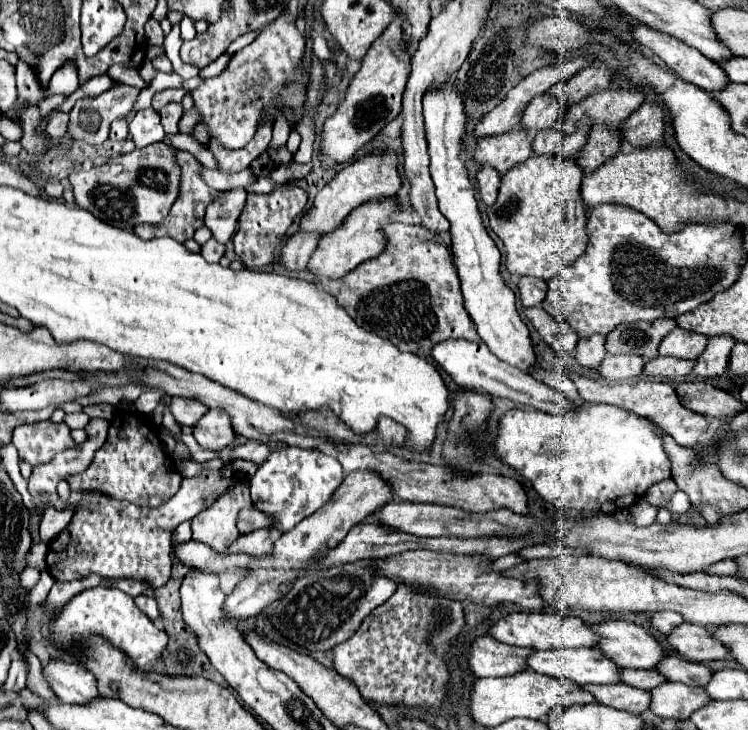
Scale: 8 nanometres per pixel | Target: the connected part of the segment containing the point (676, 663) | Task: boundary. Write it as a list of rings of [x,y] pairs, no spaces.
[[[671,655],[657,665],[657,671],[665,675],[669,681],[681,681],[685,685],[705,687],[707,679],[711,679],[713,669],[703,663],[695,663],[695,661],[687,661],[683,657]]]

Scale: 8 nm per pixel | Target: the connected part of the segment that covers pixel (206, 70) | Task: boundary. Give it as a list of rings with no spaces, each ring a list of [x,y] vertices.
[[[225,52],[214,62],[210,63],[200,71],[200,76],[206,79],[215,77],[226,69],[230,56]]]

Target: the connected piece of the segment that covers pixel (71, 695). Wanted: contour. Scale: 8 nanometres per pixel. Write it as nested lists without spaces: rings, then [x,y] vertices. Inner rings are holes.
[[[59,655],[49,657],[47,665],[43,665],[43,675],[53,693],[65,703],[87,703],[99,697],[95,677],[85,667],[77,667]]]

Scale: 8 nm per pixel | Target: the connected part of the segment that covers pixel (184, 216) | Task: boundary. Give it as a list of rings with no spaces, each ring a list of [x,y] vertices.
[[[179,151],[177,153],[177,161],[181,165],[181,191],[179,191],[179,199],[173,203],[171,207],[171,213],[167,215],[167,219],[159,225],[151,225],[151,223],[141,223],[137,225],[133,231],[141,237],[141,239],[155,239],[155,237],[173,237],[177,239],[179,243],[183,243],[185,239],[191,239],[195,229],[199,229],[203,225],[203,215],[205,215],[205,209],[209,203],[213,203],[215,199],[219,199],[219,195],[225,195],[227,191],[217,191],[217,189],[211,189],[205,179],[201,177],[201,163],[187,151]]]

